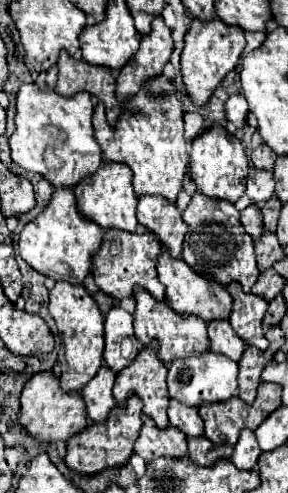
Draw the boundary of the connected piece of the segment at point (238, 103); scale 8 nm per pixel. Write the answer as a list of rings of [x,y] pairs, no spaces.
[[[242,94],[228,96],[228,100],[224,102],[224,110],[226,110],[226,120],[232,122],[236,128],[242,128],[246,124],[248,104],[246,104],[246,98]]]

